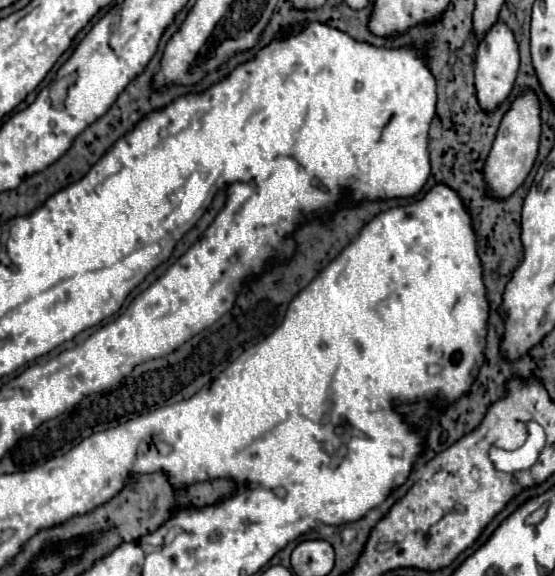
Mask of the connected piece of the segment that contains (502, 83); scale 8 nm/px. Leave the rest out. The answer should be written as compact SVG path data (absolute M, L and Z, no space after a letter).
M496 21L480 39L476 49L476 93L484 109L494 109L500 101L508 97L518 73L518 65L520 65L520 53L514 31L504 21Z

